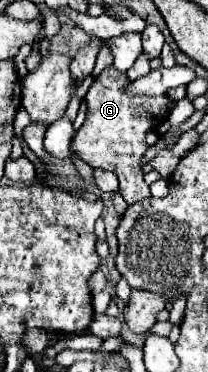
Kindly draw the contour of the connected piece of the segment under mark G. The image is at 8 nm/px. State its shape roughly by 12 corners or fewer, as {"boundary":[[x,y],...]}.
{"boundary":[[115,66],[85,96],[71,142],[115,172],[127,204],[151,196],[145,134],[167,120],[167,94],[131,96]]}

